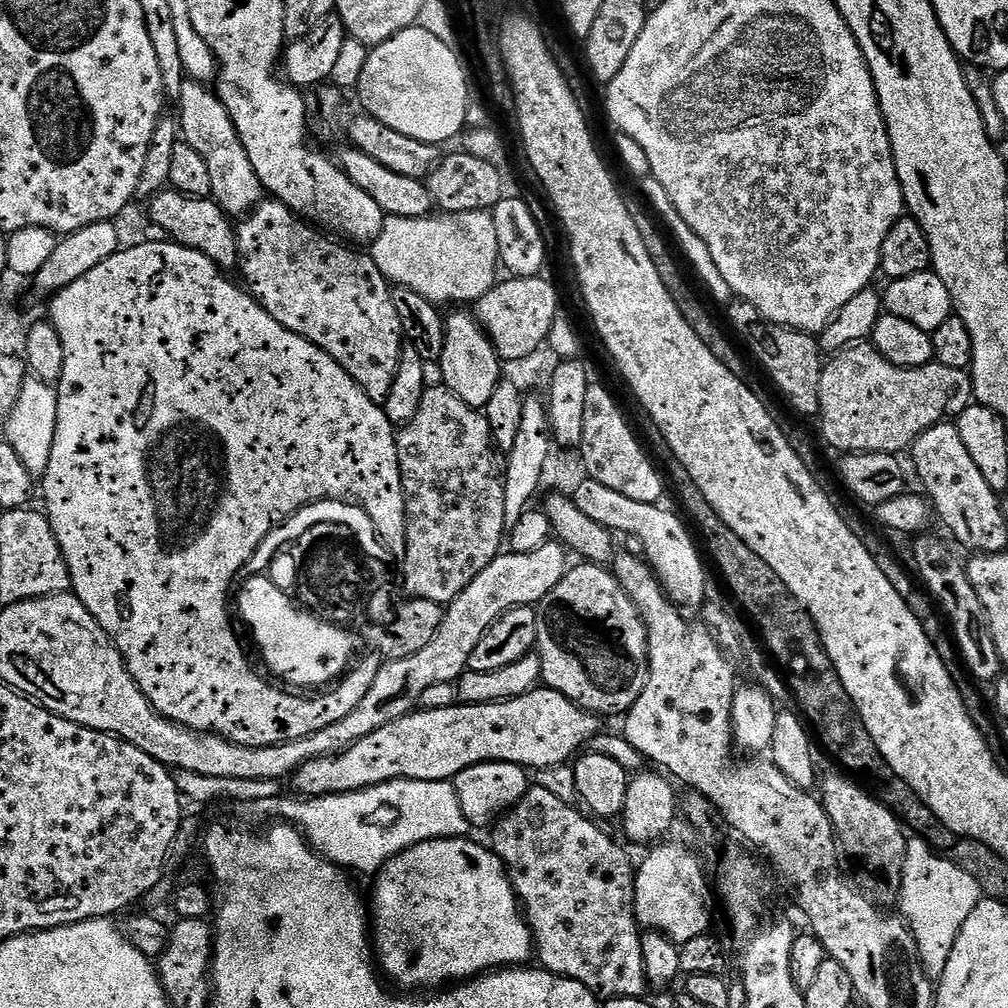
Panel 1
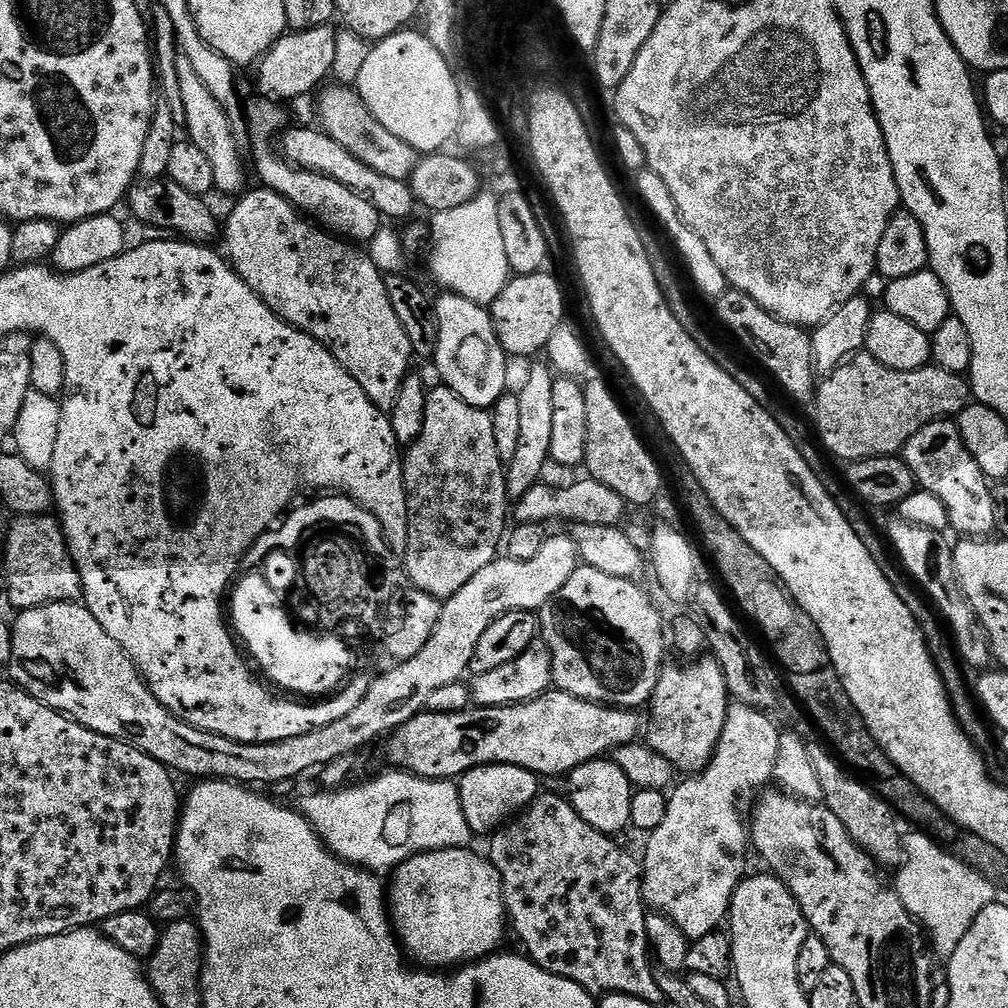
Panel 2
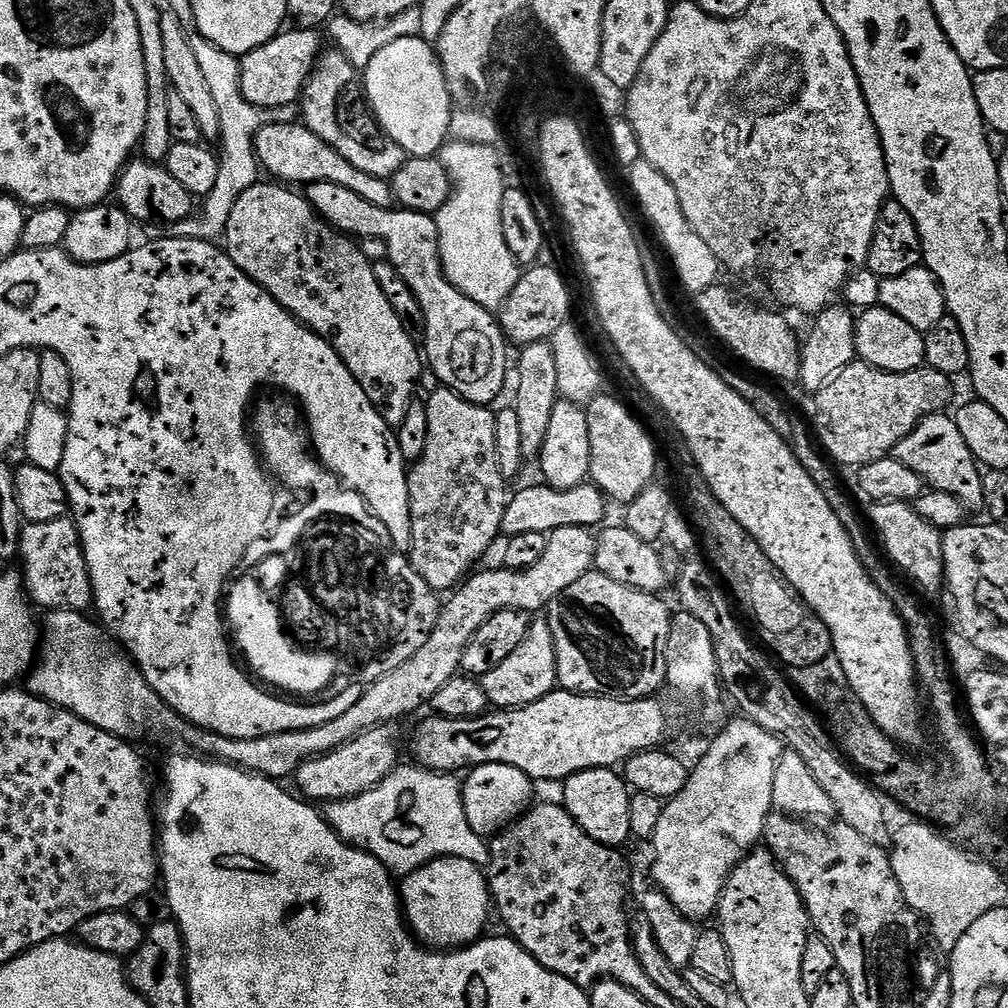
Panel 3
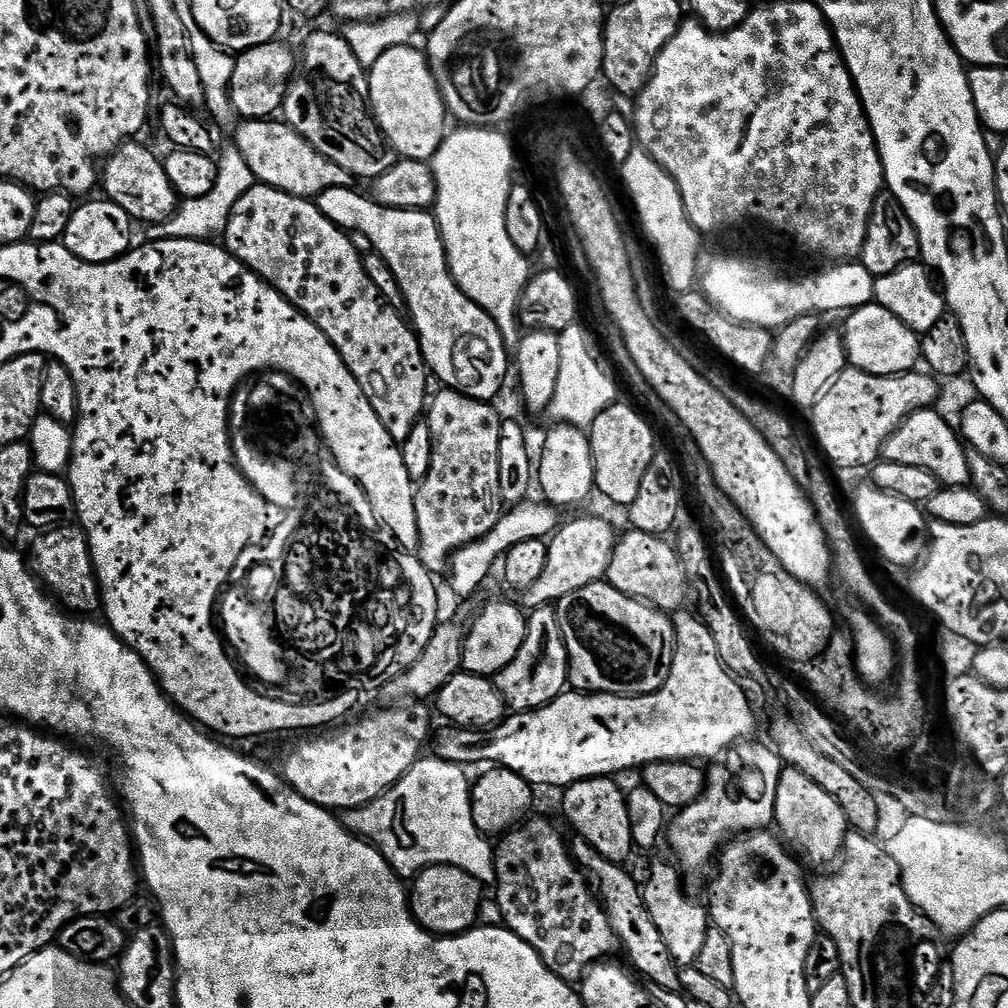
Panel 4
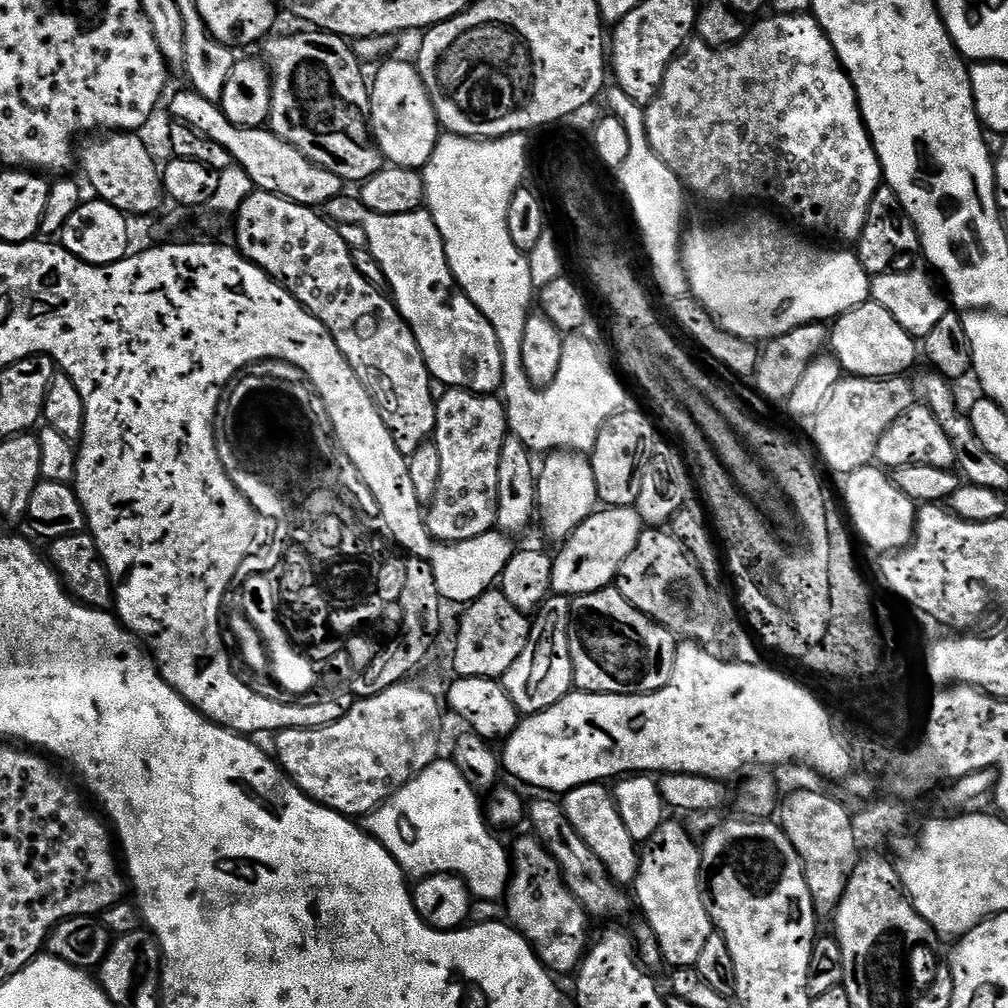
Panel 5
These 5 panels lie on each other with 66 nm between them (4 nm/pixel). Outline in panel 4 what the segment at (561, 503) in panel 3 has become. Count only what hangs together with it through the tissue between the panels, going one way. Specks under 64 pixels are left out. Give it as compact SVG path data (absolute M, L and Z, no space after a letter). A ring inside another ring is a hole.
M525 502L509 507L500 517L498 526L490 534L486 534L481 540L476 540L460 549L460 592L464 596L472 596L484 584L484 579L492 572L492 567L497 567L498 561L504 557L518 542L530 542L531 540L543 540L551 537L562 523L561 513L553 505L547 502L532 504Z

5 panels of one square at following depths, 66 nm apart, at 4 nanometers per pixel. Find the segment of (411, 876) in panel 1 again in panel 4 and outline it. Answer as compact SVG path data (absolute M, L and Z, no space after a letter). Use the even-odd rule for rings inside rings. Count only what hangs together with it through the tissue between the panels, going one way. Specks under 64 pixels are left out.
M449 864L427 868L410 884L410 907L416 923L426 931L442 936L459 936L477 923L482 886L470 874Z

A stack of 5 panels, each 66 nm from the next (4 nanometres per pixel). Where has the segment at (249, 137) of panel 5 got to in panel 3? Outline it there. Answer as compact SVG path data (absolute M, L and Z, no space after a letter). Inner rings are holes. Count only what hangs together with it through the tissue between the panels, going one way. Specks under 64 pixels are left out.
M296 122L296 124L265 123L256 134L256 158L260 162L261 169L267 175L268 172L272 175L269 177L273 181L283 182L288 186L298 186L296 184L301 184L301 186L333 184L351 190L353 194L358 194L358 198L366 198L366 202L370 202L370 206L387 209L393 207L394 197L392 195L392 185L389 181L374 178L370 174L362 174L362 170L358 170L358 166L350 166L350 162L346 162L346 158L342 158L342 154L338 154L336 150L326 146L326 142L322 142L322 138L318 138L318 134L311 132L302 122Z

